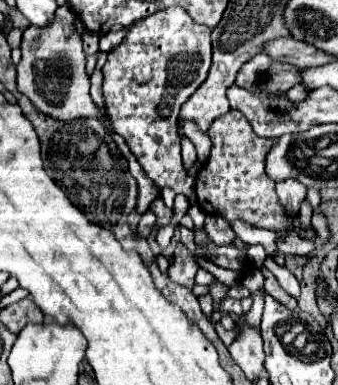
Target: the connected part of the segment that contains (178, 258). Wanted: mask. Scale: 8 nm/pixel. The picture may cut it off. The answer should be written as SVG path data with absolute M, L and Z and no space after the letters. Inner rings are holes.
M179 241L173 253L173 265L169 267L169 279L173 279L173 283L177 285L185 285L187 289L193 289L195 273L197 273L197 261L189 253L187 245Z

